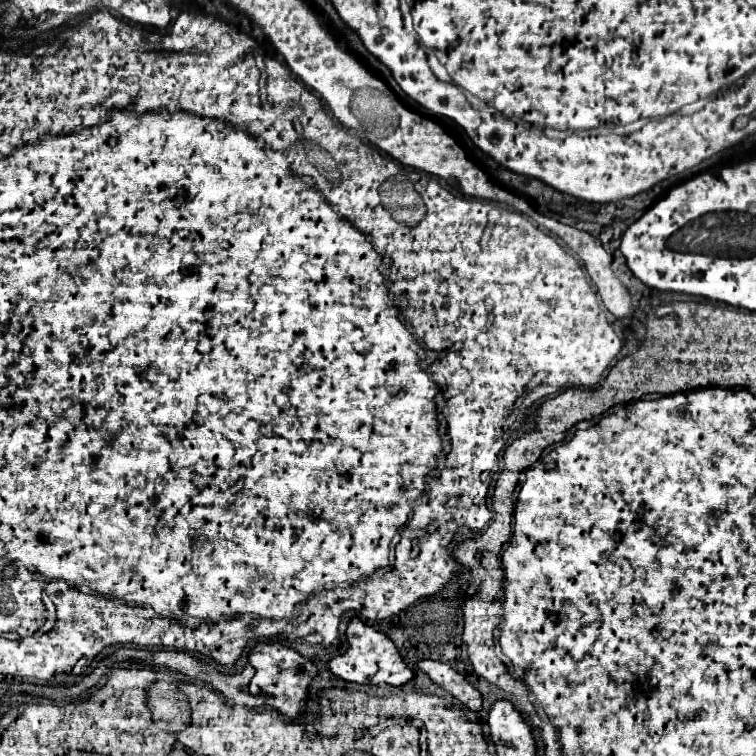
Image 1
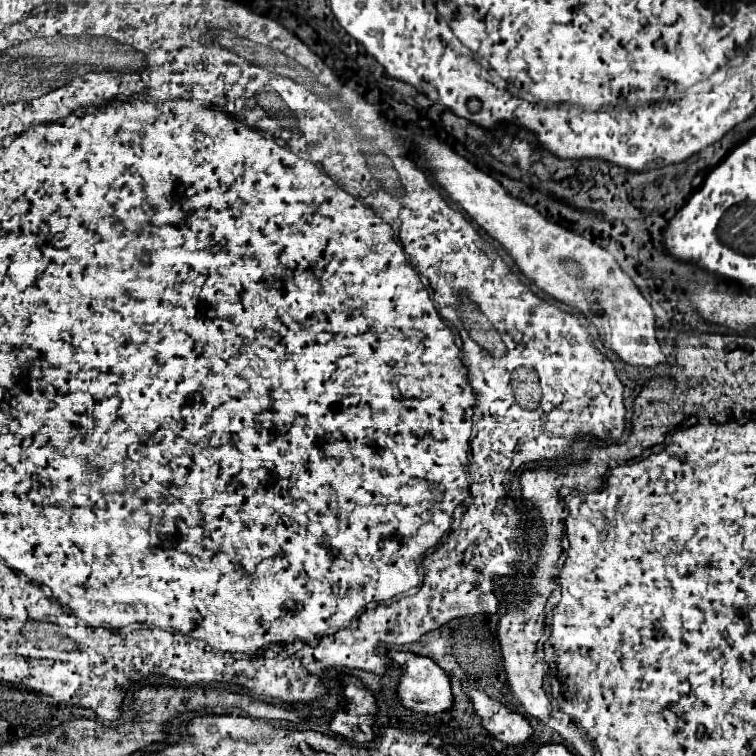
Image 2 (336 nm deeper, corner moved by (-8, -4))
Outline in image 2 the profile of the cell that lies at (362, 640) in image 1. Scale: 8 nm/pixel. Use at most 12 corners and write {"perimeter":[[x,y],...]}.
{"perimeter":[[388,652],[402,676],[404,708],[436,714],[452,706],[450,680],[426,656]]}

